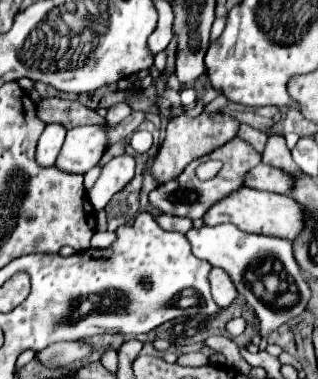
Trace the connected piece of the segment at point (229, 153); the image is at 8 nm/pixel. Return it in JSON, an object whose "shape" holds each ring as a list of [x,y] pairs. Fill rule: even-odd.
{"shape":[[[234,137],[232,141],[228,141],[226,145],[218,147],[216,151],[192,161],[174,181],[170,183],[164,183],[164,185],[158,185],[152,193],[150,193],[150,203],[152,207],[156,207],[160,213],[168,213],[168,215],[178,215],[178,217],[190,217],[190,219],[200,219],[208,209],[210,205],[218,203],[220,197],[228,197],[230,193],[238,191],[240,187],[244,187],[244,179],[246,179],[246,173],[256,167],[260,163],[262,155],[258,151],[254,151],[252,145],[248,145],[246,141],[242,141],[240,137]],[[210,159],[220,159],[224,163],[224,167],[218,171],[216,177],[212,177],[210,181],[200,181],[196,177],[196,167],[200,163],[206,163]]]}

